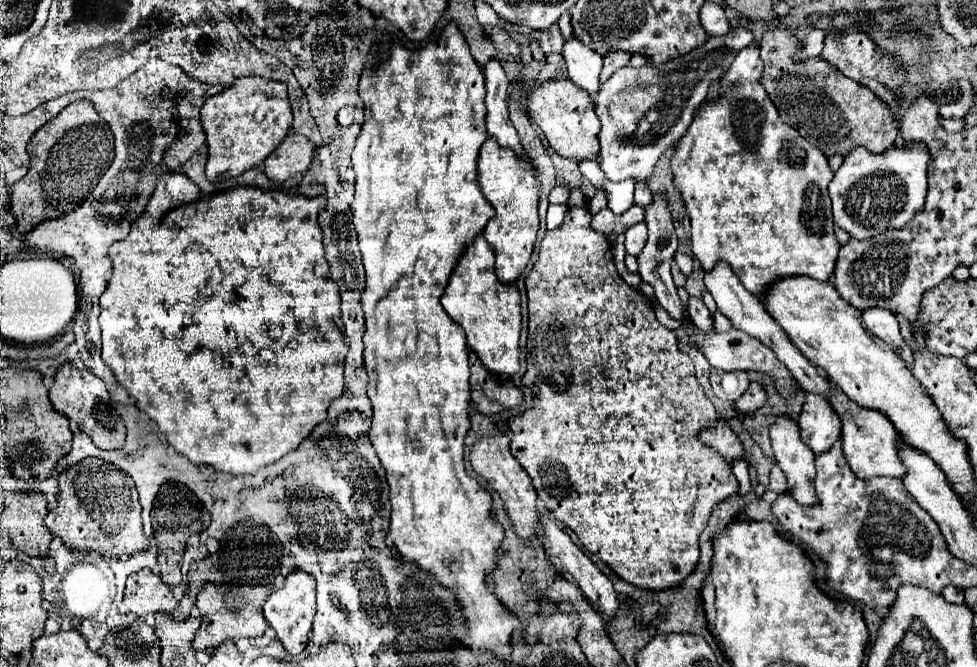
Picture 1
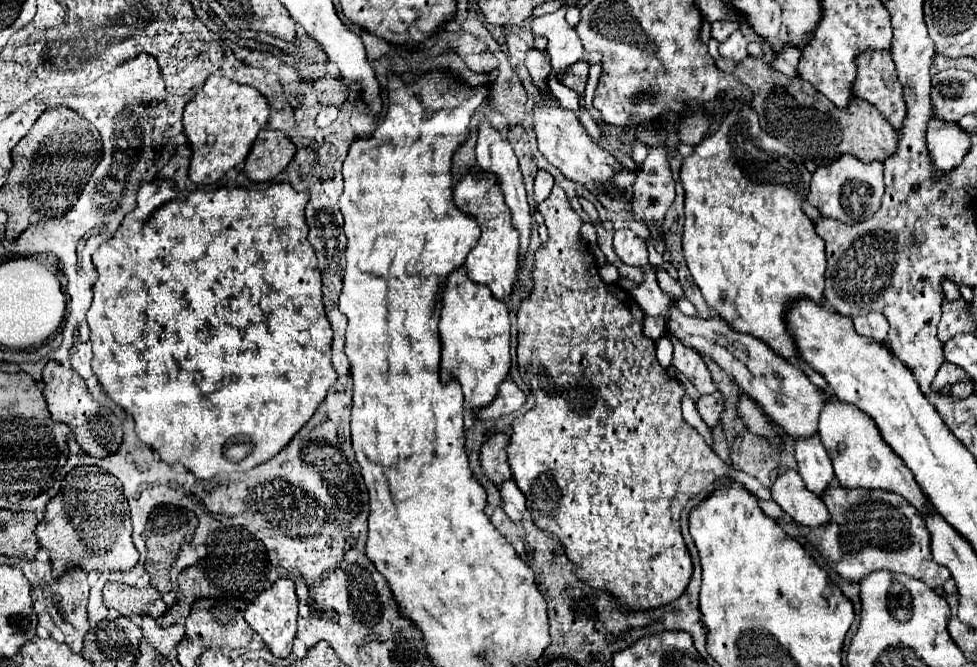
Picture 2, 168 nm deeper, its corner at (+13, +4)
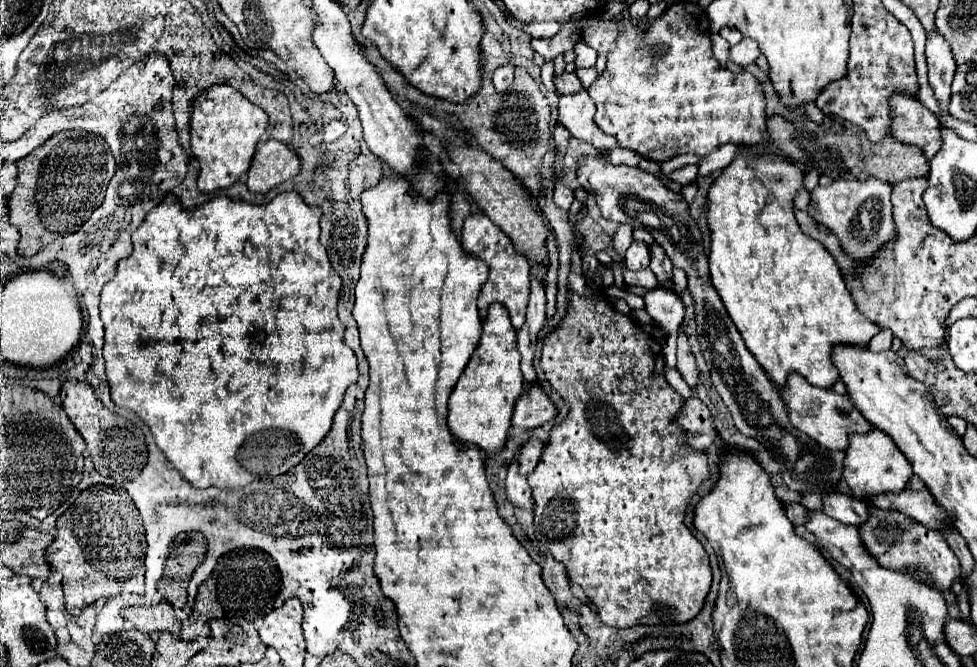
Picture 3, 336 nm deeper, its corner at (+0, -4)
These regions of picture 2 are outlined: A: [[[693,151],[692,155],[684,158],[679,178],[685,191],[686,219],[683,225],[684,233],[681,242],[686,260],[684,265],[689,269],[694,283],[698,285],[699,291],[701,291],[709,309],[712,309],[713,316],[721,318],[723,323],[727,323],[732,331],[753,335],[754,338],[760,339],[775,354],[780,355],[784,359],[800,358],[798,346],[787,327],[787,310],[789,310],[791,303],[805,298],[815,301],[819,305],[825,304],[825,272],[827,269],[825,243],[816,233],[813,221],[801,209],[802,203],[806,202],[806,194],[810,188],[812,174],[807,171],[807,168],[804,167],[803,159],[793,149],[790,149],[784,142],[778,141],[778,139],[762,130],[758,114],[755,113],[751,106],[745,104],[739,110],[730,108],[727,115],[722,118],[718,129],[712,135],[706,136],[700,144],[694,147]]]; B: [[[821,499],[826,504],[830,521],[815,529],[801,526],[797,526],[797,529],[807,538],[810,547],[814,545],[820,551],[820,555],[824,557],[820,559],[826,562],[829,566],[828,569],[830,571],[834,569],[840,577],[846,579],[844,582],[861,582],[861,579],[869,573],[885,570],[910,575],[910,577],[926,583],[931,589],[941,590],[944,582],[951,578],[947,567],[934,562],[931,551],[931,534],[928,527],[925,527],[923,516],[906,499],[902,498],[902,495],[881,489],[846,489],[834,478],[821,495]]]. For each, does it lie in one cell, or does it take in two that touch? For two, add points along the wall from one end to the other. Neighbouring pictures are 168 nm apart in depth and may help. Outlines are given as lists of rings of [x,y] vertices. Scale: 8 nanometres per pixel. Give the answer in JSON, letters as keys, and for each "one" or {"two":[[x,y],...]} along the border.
{"A":"one","B":"one"}

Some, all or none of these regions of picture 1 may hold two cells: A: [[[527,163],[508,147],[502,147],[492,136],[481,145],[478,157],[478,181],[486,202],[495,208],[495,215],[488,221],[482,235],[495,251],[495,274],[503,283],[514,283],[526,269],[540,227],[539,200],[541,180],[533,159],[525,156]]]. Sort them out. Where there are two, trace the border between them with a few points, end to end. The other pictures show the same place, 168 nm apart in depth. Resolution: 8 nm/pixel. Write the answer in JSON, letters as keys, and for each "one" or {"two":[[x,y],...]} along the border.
{"A":"one"}

